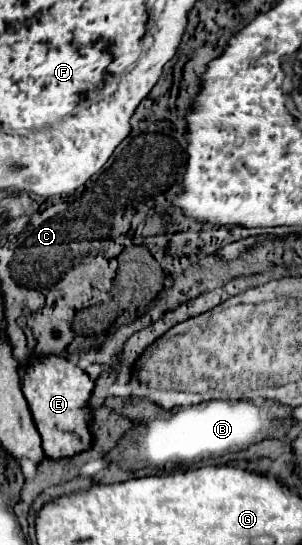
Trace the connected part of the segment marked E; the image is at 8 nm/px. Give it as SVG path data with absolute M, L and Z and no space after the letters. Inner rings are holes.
M33 354L25 368L21 388L33 414L35 426L43 438L43 452L47 456L51 458L73 456L89 448L91 432L87 424L91 422L91 410L85 404L89 402L93 380L87 376L87 372L83 372L65 356Z

